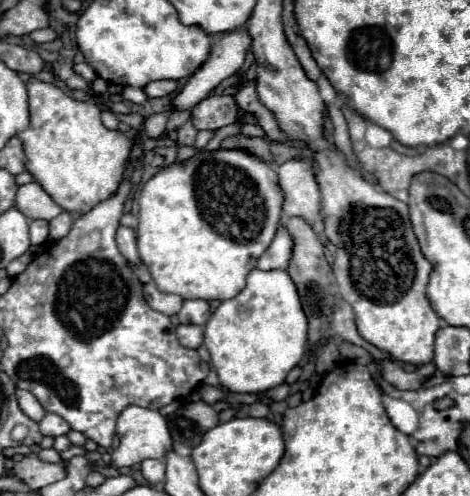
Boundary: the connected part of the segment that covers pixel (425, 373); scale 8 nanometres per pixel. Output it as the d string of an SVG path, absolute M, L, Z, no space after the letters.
M381 360L381 374L383 378L393 384L399 390L417 390L421 388L421 384L425 382L425 378L429 378L435 372L435 364L423 364L421 368L417 368L417 372L405 372L403 368L399 368L393 360Z

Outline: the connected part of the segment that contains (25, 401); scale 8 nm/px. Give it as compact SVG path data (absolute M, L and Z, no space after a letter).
M17 390L17 402L19 408L35 422L39 422L45 416L45 410L41 408L41 404L37 402L37 398L33 394L29 394L27 390Z

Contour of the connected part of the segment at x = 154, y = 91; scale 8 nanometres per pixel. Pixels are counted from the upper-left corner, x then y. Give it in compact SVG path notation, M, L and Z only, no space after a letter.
M155 80L155 82L149 82L143 90L145 90L147 98L161 98L161 96L175 94L177 92L177 82L173 82L173 80Z

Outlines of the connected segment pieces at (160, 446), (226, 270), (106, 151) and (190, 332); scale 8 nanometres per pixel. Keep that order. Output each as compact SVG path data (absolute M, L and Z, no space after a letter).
M127 406L117 418L117 436L119 436L119 446L111 454L113 464L117 468L135 466L147 458L163 458L171 450L171 434L167 428L167 420L157 410L149 410L141 406Z
M213 150L161 168L139 194L137 250L161 292L179 294L183 300L229 300L245 288L247 274L271 244L281 220L283 194L275 168L245 150Z
M29 78L27 82L29 92L29 112L31 112L31 124L19 132L19 138L25 148L27 156L27 170L33 174L33 178L43 186L43 190L67 212L73 214L85 214L105 198L117 192L121 180L125 162L129 158L133 140L117 130L107 130L101 122L101 110L93 102L79 102L71 96L67 96L59 86L51 82L41 82L37 78Z
M181 324L177 326L177 336L185 348L199 348L203 342L203 328L193 324Z

